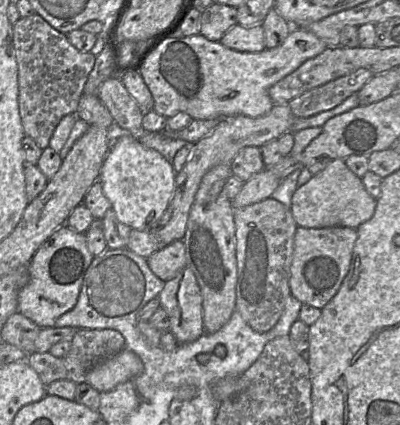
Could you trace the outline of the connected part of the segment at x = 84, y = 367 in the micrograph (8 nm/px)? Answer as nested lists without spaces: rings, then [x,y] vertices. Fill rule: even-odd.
[[[80,329],[71,340],[69,352],[63,357],[54,357],[49,352],[31,353],[27,363],[35,370],[45,386],[57,380],[69,380],[76,384],[85,382],[91,368],[101,360],[110,358],[125,348],[123,335],[113,329]]]

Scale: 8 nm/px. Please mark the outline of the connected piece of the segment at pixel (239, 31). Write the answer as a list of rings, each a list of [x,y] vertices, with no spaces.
[[[236,24],[225,33],[220,42],[239,52],[261,52],[266,48],[262,24],[253,26]]]

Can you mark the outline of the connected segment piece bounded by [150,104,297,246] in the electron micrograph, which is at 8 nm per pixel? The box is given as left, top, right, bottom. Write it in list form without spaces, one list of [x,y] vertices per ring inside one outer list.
[[[288,104],[274,105],[271,111],[261,117],[235,115],[221,119],[218,126],[194,144],[192,154],[180,172],[176,174],[174,192],[164,214],[150,233],[163,245],[167,246],[175,240],[182,240],[191,207],[204,175],[218,165],[231,165],[238,152],[248,146],[261,148],[271,140],[279,139],[281,135],[290,131],[290,127],[297,117]]]

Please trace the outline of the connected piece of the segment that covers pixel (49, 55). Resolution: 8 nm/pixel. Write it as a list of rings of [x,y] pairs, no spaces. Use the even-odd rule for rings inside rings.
[[[38,13],[20,17],[13,24],[13,44],[18,64],[19,113],[24,134],[45,149],[60,120],[76,113],[96,56],[90,51],[79,51],[65,33],[52,27]]]

